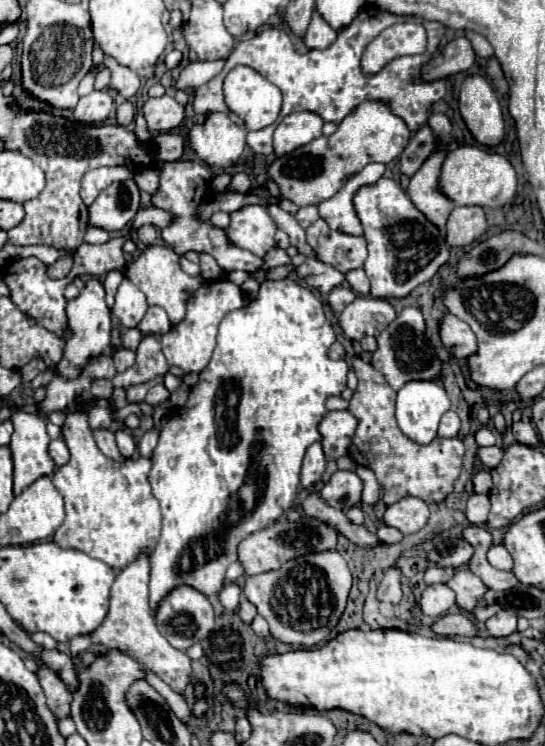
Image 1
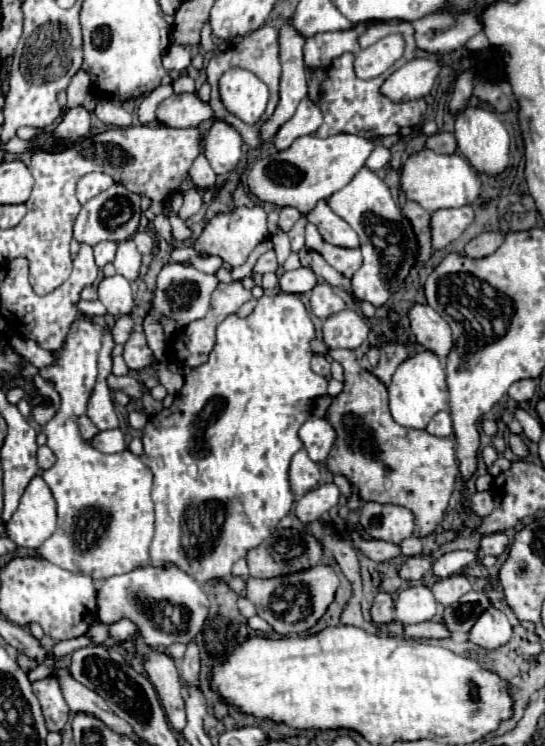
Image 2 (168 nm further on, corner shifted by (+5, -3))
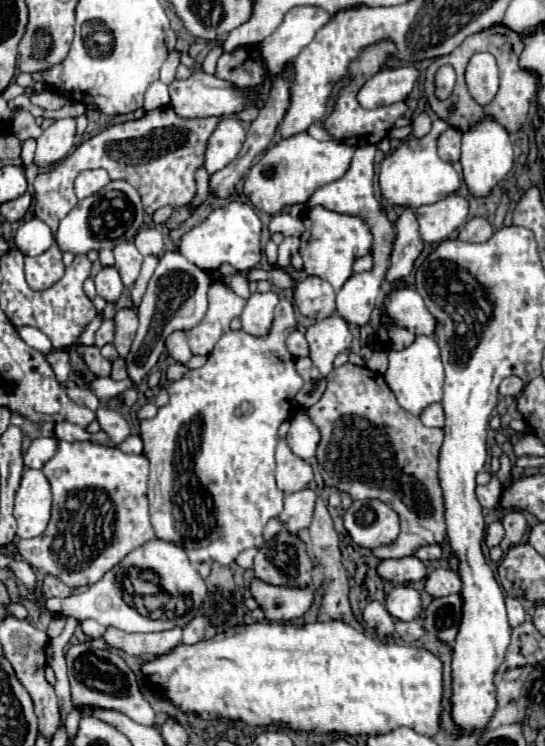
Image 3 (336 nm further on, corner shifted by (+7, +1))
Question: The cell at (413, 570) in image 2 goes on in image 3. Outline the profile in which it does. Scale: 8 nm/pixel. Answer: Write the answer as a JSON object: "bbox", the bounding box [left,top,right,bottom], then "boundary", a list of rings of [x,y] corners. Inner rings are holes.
{"bbox":[376,556,426,584],"boundary":[[[406,556],[398,560],[382,560],[376,572],[388,582],[406,584],[406,582],[422,580],[426,576],[426,566],[416,556]]]}

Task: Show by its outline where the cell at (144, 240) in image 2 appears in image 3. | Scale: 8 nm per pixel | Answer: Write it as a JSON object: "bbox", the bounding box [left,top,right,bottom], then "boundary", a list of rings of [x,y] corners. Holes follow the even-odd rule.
{"bbox":[134,228,162,256],"boundary":[[[142,228],[136,238],[134,238],[136,248],[140,250],[142,256],[150,256],[150,254],[162,254],[162,234],[154,228]]]}

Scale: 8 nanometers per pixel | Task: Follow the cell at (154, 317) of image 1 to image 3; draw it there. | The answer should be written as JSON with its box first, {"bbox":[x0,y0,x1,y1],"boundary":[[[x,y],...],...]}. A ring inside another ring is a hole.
{"bbox":[96,320,114,348],"boundary":[[[104,320],[102,326],[96,332],[96,346],[102,348],[104,344],[110,344],[114,340],[114,322],[112,320]]]}

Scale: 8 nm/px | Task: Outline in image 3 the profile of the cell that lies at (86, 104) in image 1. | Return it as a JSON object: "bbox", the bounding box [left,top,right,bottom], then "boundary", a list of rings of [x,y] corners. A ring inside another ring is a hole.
{"bbox":[34,118,76,168],"boundary":[[[74,118],[56,120],[50,128],[46,128],[44,134],[38,138],[34,164],[46,168],[64,160],[70,148],[74,146],[74,130],[76,130]]]}

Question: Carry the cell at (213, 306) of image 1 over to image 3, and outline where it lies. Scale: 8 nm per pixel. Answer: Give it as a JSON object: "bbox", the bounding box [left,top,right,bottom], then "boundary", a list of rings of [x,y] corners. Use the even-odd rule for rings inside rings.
{"bbox":[186,282,246,354],"boundary":[[[220,282],[208,290],[208,312],[204,320],[186,332],[192,354],[210,354],[222,334],[230,330],[230,320],[242,314],[246,300]]]}

